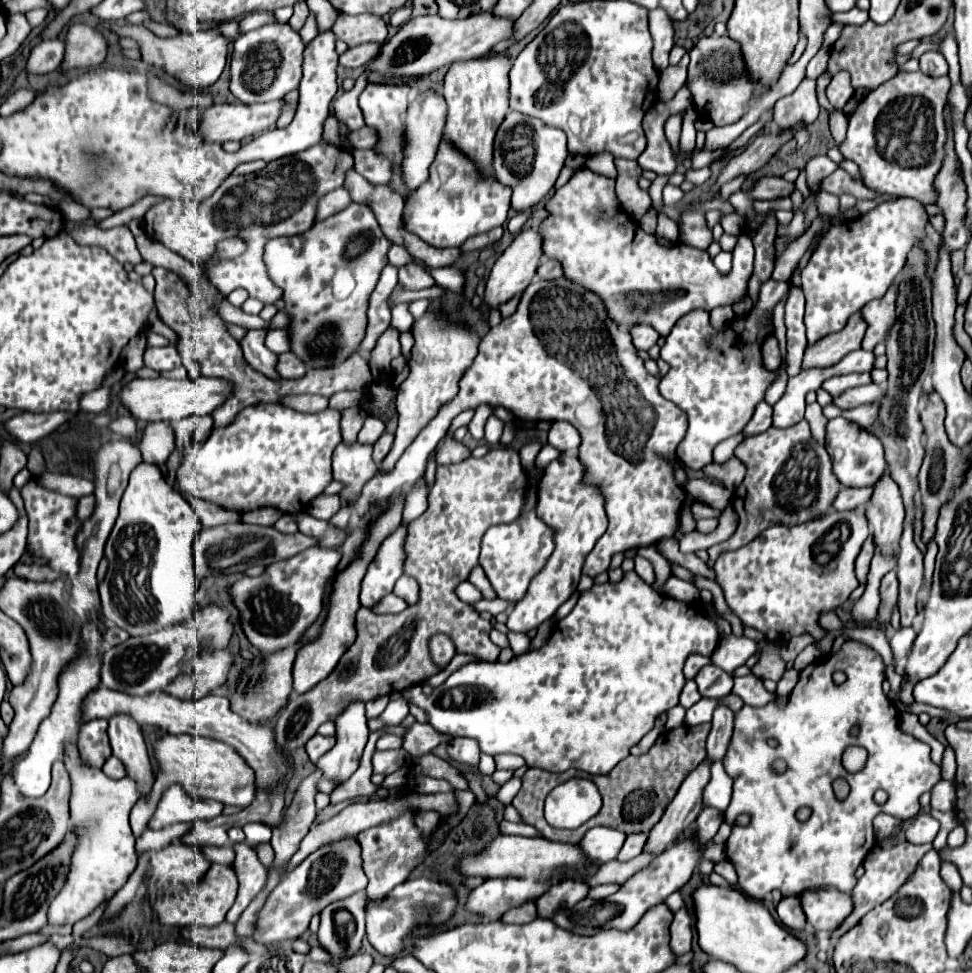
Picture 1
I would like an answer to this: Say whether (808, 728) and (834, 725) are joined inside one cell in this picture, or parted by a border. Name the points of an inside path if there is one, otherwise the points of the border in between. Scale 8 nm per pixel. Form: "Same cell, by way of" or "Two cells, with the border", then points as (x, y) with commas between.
Same cell, by way of (817, 729)

